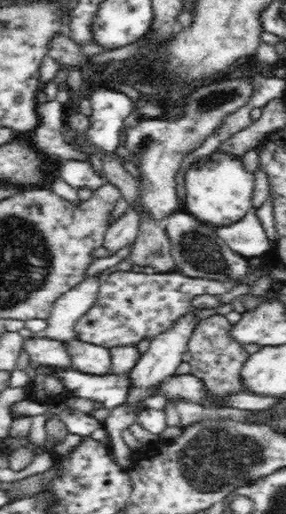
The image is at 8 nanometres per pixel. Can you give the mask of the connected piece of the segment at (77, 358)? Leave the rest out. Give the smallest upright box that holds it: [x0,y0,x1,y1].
[63,339,111,375]

